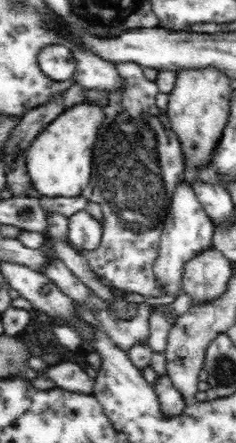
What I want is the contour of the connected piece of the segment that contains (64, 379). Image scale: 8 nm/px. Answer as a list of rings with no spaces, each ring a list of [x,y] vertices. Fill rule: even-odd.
[[[62,360],[50,366],[40,376],[52,380],[56,388],[80,394],[93,394],[94,383],[75,361]]]

